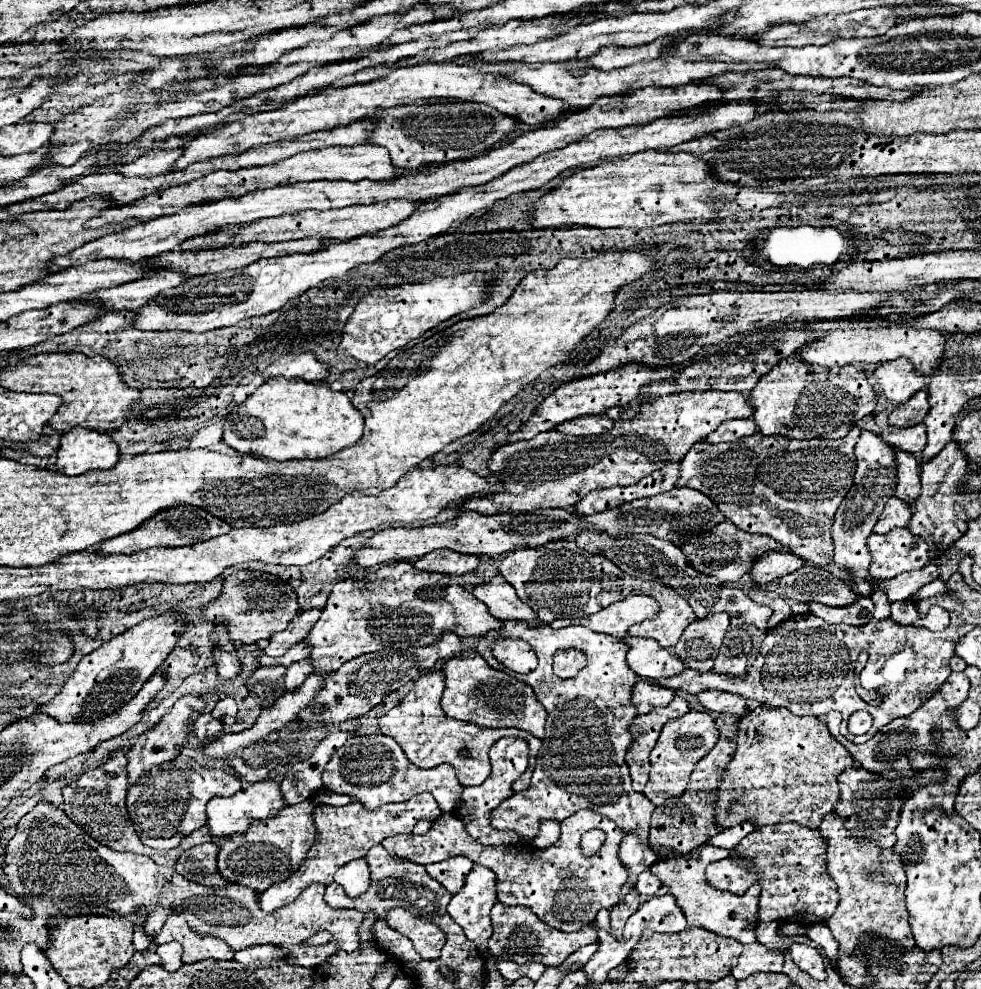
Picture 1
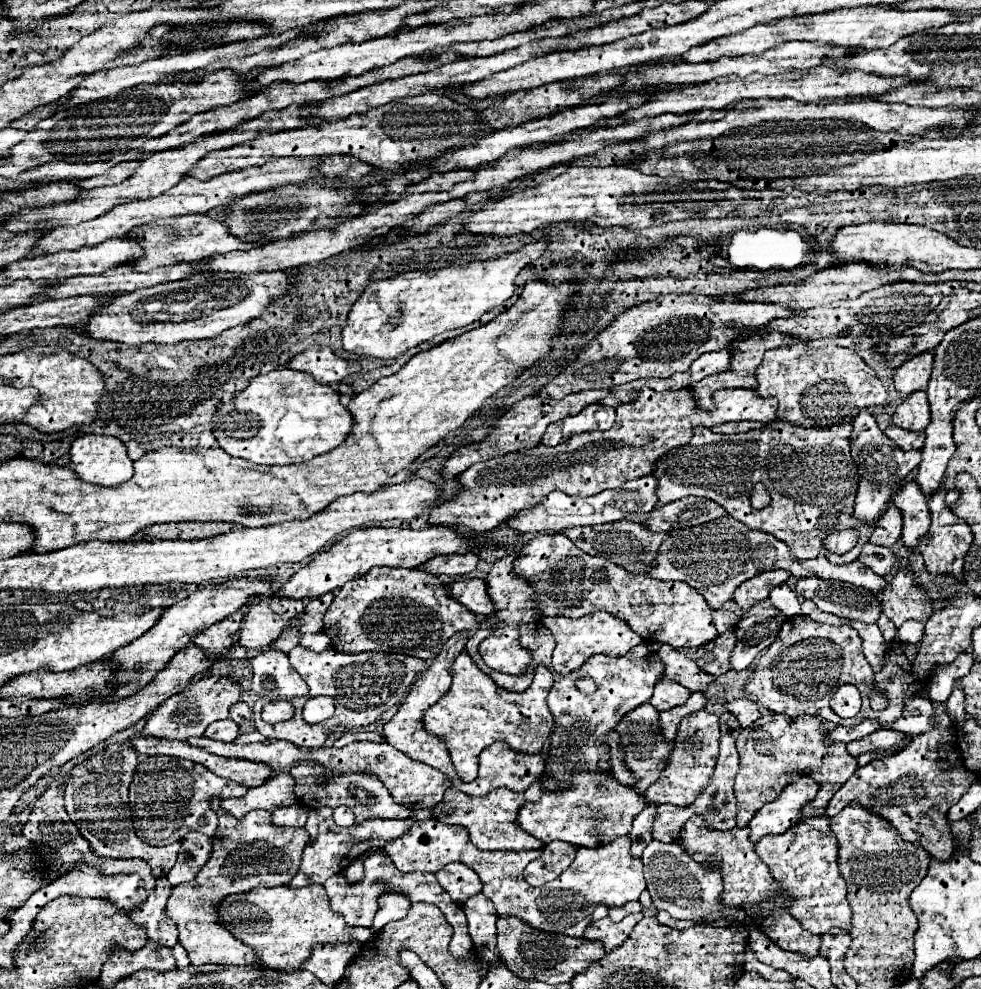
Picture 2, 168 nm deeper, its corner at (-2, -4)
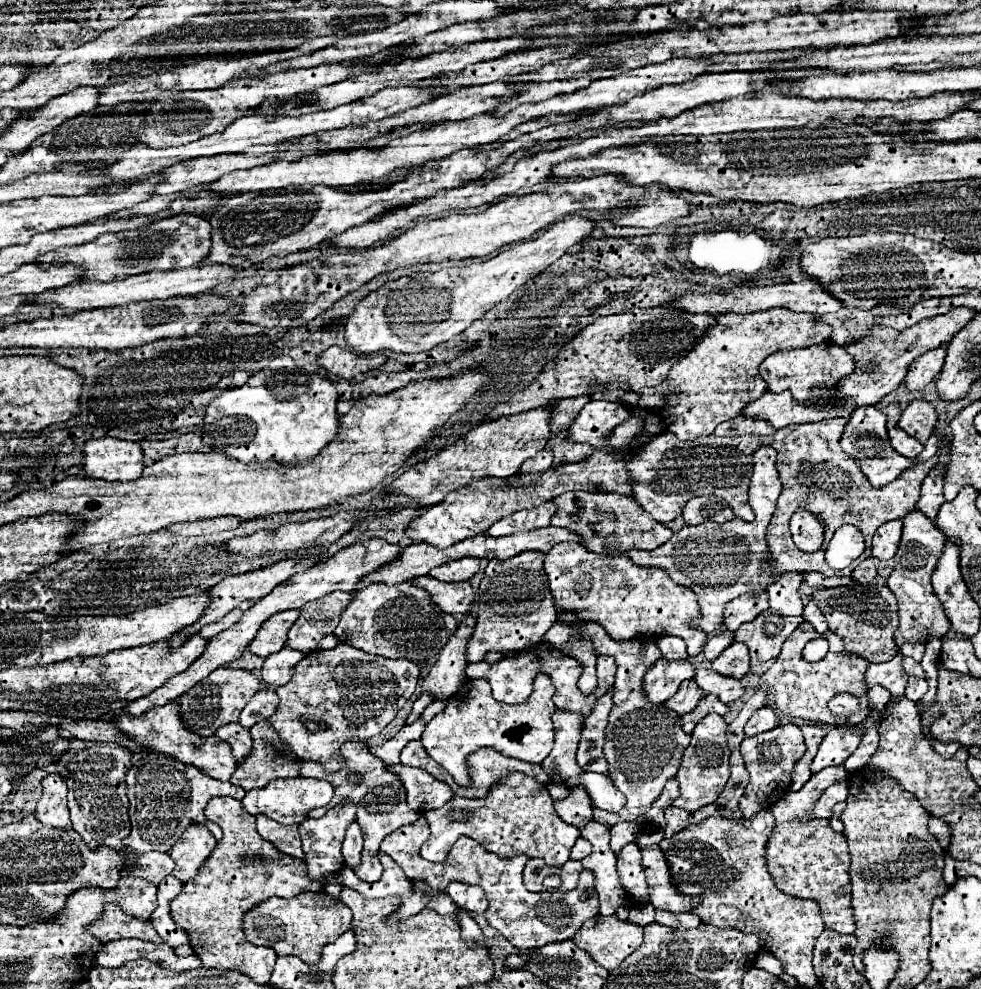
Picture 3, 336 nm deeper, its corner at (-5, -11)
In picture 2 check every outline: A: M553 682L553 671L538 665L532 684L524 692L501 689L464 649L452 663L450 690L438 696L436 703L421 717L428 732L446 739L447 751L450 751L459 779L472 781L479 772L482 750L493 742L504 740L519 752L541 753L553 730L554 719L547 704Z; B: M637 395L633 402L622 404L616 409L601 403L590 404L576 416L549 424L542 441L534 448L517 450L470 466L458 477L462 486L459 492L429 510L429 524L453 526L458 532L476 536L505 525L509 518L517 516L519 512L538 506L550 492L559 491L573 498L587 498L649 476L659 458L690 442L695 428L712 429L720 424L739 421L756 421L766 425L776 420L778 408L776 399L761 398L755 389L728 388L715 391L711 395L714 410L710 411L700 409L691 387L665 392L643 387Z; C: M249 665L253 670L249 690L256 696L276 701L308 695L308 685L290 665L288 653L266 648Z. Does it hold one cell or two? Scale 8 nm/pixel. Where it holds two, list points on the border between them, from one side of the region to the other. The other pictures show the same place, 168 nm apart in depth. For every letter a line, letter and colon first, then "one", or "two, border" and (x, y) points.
A: one
B: two, border (615, 409), (615, 418), (609, 428), (574, 434), (555, 445), (540, 441)
C: one

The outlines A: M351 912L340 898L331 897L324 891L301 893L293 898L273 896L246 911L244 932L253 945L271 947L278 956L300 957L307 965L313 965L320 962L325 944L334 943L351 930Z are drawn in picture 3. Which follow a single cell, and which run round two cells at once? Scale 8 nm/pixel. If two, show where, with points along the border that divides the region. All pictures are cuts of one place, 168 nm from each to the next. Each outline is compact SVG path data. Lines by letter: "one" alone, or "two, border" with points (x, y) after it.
A: one

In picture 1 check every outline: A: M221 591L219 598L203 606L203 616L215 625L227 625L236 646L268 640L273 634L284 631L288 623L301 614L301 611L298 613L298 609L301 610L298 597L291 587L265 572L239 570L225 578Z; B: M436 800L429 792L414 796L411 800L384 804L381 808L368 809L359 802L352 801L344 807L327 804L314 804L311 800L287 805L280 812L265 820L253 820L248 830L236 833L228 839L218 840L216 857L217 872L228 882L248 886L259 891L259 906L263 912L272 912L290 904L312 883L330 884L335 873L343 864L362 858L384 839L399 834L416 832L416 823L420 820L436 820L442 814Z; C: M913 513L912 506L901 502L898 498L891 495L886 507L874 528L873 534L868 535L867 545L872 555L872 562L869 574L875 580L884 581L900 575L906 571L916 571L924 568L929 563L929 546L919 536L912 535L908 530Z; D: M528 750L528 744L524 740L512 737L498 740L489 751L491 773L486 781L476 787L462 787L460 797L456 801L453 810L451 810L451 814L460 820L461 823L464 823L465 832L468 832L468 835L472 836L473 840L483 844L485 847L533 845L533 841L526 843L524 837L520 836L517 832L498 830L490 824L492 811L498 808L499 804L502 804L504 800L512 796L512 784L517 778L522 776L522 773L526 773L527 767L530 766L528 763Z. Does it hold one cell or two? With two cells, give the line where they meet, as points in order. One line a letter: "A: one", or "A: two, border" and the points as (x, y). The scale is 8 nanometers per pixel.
A: one
B: two, border (316, 805), (312, 813), (315, 837), (311, 846), (288, 877), (259, 893)
C: two, border (906, 527), (896, 527), (883, 534), (873, 534)
D: one

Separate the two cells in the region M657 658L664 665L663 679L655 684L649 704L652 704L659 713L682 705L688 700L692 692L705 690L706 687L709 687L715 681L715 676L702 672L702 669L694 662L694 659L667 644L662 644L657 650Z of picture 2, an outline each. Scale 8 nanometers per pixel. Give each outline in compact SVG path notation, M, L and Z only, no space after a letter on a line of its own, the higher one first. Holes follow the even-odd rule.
M667 644L657 650L657 658L664 665L663 679L674 680L692 692L705 690L715 681L715 676L702 672L694 659Z
M661 679L661 681L654 686L649 704L652 704L654 709L660 713L682 705L682 703L688 700L691 694L692 691L688 690L685 686L681 686L678 682Z

